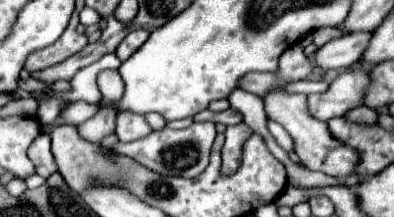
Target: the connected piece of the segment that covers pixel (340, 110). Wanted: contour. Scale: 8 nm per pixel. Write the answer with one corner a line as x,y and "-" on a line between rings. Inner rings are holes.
345,71
325,93
309,95
309,111
321,121
341,117
347,111
361,107
365,93
369,89
369,73
365,71

